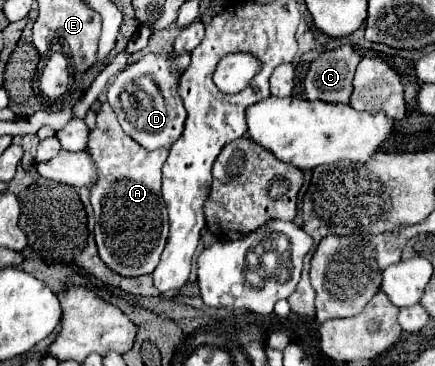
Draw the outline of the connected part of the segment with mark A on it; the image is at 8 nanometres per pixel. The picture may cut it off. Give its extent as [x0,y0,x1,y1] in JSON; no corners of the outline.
[88,103,168,277]

